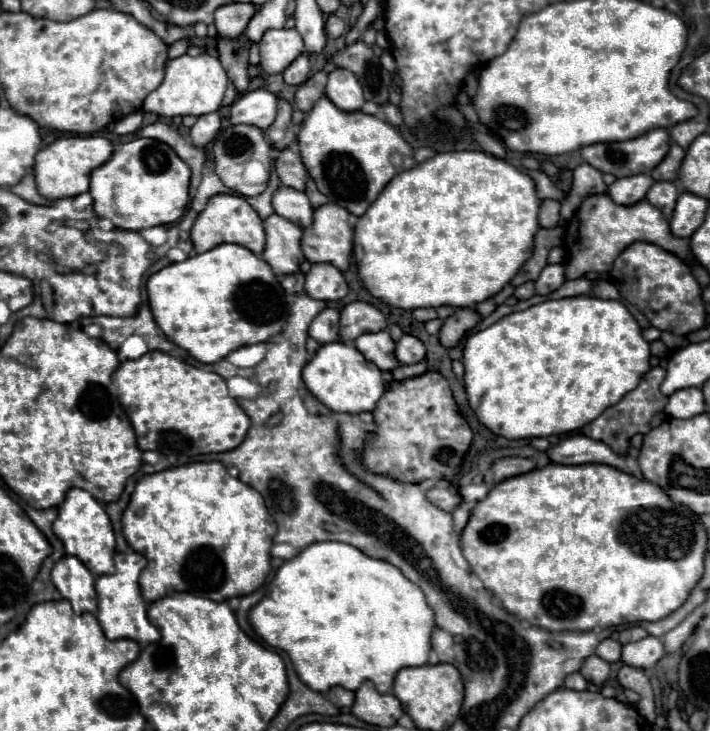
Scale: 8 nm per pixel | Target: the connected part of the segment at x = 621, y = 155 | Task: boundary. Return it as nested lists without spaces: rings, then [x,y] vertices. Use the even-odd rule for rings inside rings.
[[[656,128],[632,140],[586,146],[582,148],[582,158],[600,172],[610,172],[616,178],[624,178],[624,176],[634,176],[634,174],[650,174],[650,170],[654,170],[654,166],[662,162],[662,158],[666,156],[666,150],[670,150],[670,136],[664,128]]]

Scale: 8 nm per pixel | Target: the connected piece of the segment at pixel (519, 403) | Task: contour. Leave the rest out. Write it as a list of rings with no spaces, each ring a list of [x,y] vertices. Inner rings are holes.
[[[574,296],[574,298],[560,298],[560,300],[544,300],[522,312],[512,312],[512,314],[500,318],[498,322],[494,322],[492,326],[468,336],[468,340],[464,344],[462,362],[466,368],[464,386],[466,386],[466,394],[468,394],[468,404],[476,412],[478,420],[498,436],[504,436],[508,440],[520,440],[520,438],[534,438],[534,436],[566,434],[566,432],[582,428],[584,424],[592,422],[594,418],[598,418],[598,414],[602,414],[602,410],[606,410],[608,406],[618,402],[626,392],[634,390],[634,386],[638,386],[640,378],[650,370],[650,346],[642,338],[642,330],[640,330],[638,322],[634,320],[634,316],[628,312],[628,308],[622,302],[602,300],[602,298],[594,298],[594,296]]]

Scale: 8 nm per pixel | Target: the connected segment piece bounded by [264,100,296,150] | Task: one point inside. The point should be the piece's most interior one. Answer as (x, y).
(279, 136)

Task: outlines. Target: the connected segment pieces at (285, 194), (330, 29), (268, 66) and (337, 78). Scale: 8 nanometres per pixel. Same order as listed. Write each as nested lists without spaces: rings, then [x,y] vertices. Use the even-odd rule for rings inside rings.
[[[286,186],[278,188],[278,192],[274,194],[274,200],[272,200],[272,206],[278,216],[288,218],[290,222],[298,224],[300,228],[310,226],[312,216],[314,216],[314,208],[310,206],[306,194],[300,190],[294,190],[294,188],[286,188]]]
[[[330,14],[326,20],[326,32],[330,38],[338,38],[344,34],[344,20],[340,20],[336,14]]]
[[[282,28],[282,30],[268,30],[260,40],[260,68],[266,74],[280,74],[304,52],[302,36],[296,28]]]
[[[336,68],[334,72],[328,74],[326,98],[334,102],[334,106],[346,112],[360,110],[364,104],[364,94],[358,78],[350,70],[342,70],[342,68]]]

